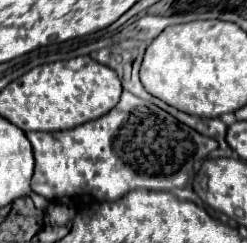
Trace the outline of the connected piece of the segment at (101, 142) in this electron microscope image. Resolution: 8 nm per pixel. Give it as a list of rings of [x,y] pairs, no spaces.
[[[122,92],[120,104],[94,122],[62,132],[28,132],[26,136],[35,158],[32,192],[48,200],[68,200],[74,206],[88,200],[114,202],[136,188],[182,188],[194,162],[218,148],[216,140],[198,134],[130,92]]]

